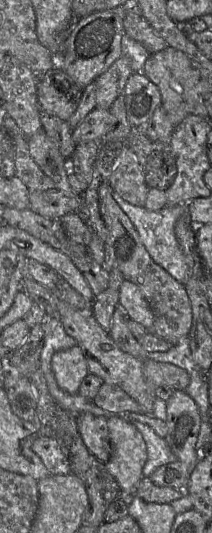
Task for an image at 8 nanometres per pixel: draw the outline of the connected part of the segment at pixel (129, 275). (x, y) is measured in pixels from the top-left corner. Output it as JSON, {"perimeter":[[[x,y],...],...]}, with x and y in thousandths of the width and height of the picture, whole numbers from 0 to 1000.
{"perimeter":[[[458,315],[434,317],[429,340],[387,364],[406,417],[434,435],[495,454],[509,503],[552,503],[585,525],[646,535],[689,561],[722,587],[722,608],[698,625],[825,647],[887,630],[906,615],[910,587],[873,537],[726,492],[632,422],[533,373],[533,360],[514,336],[495,336]]]}

